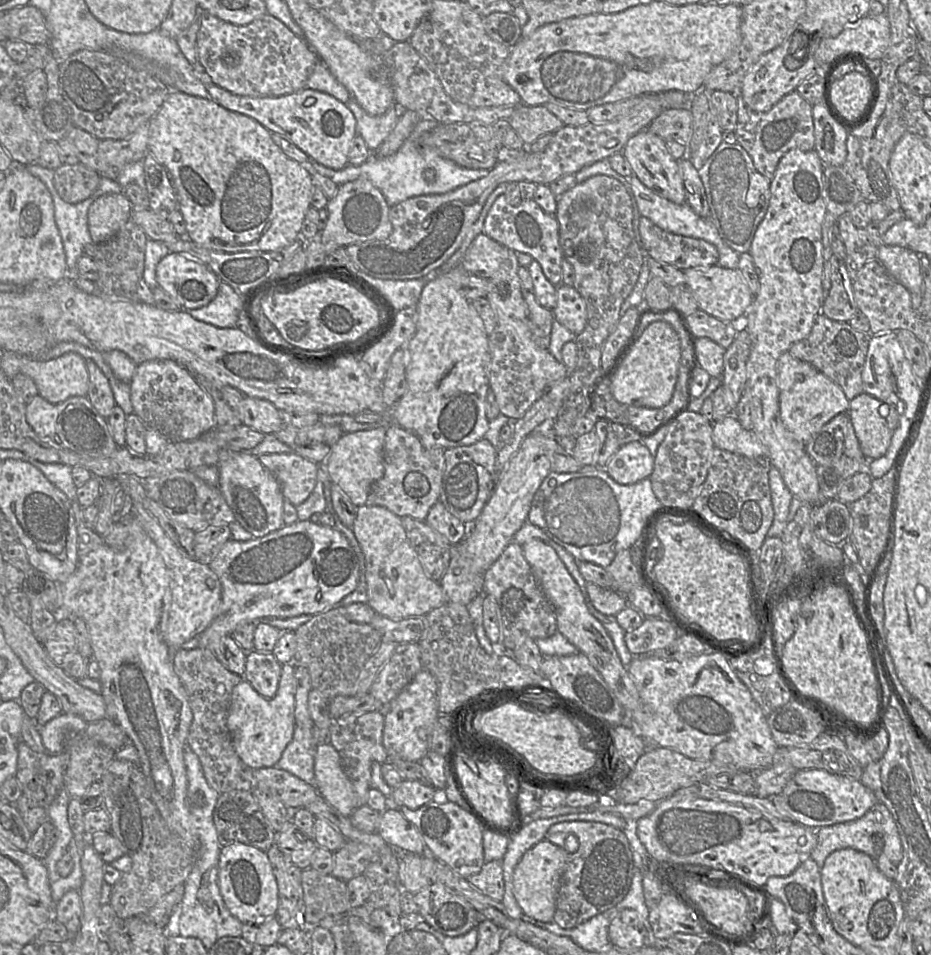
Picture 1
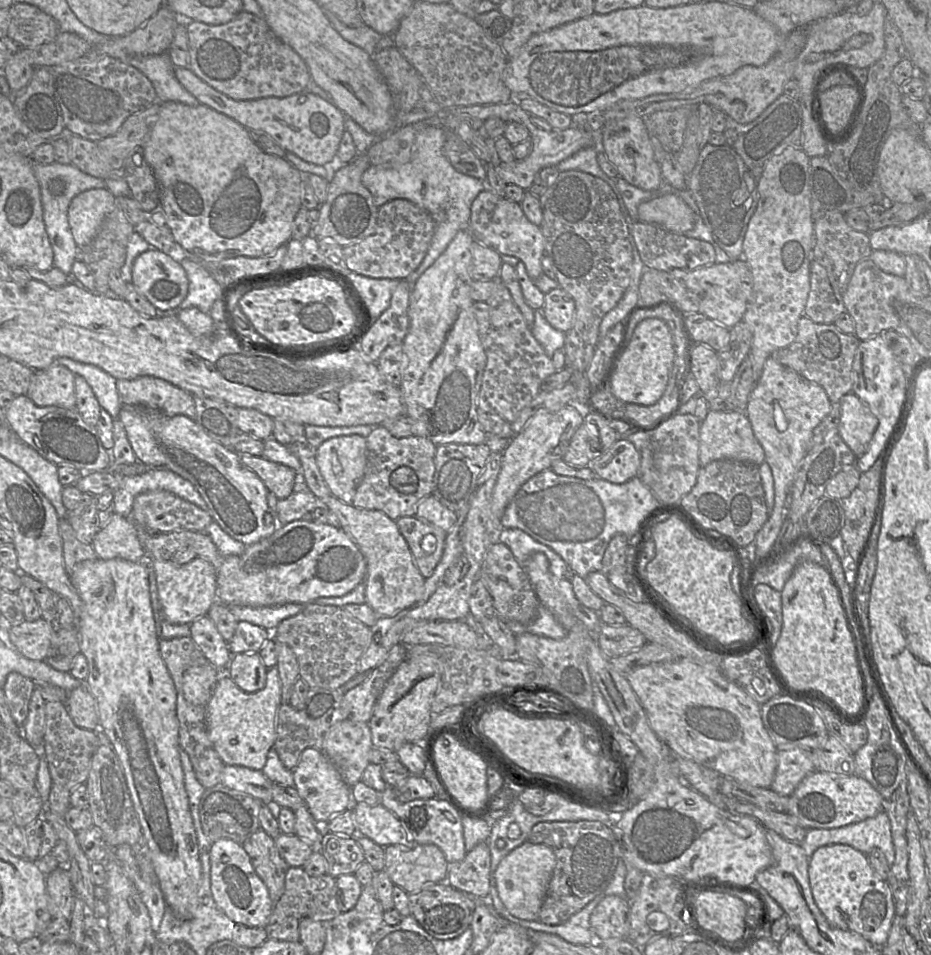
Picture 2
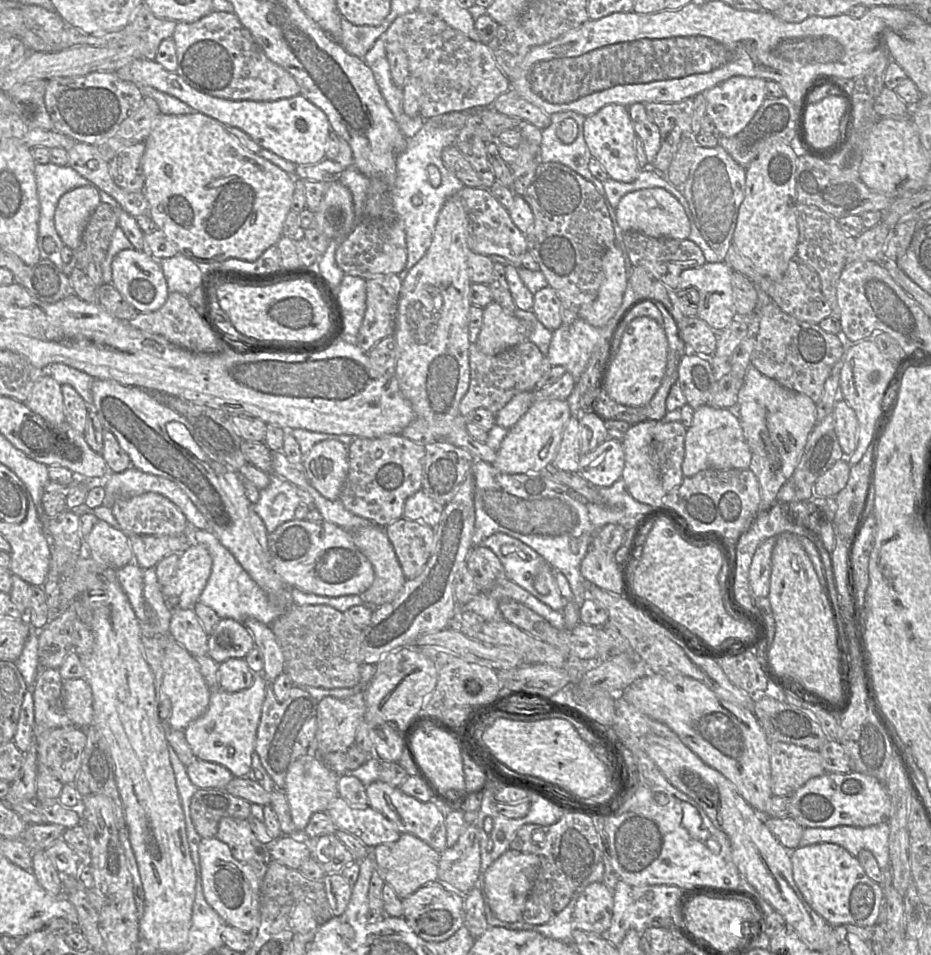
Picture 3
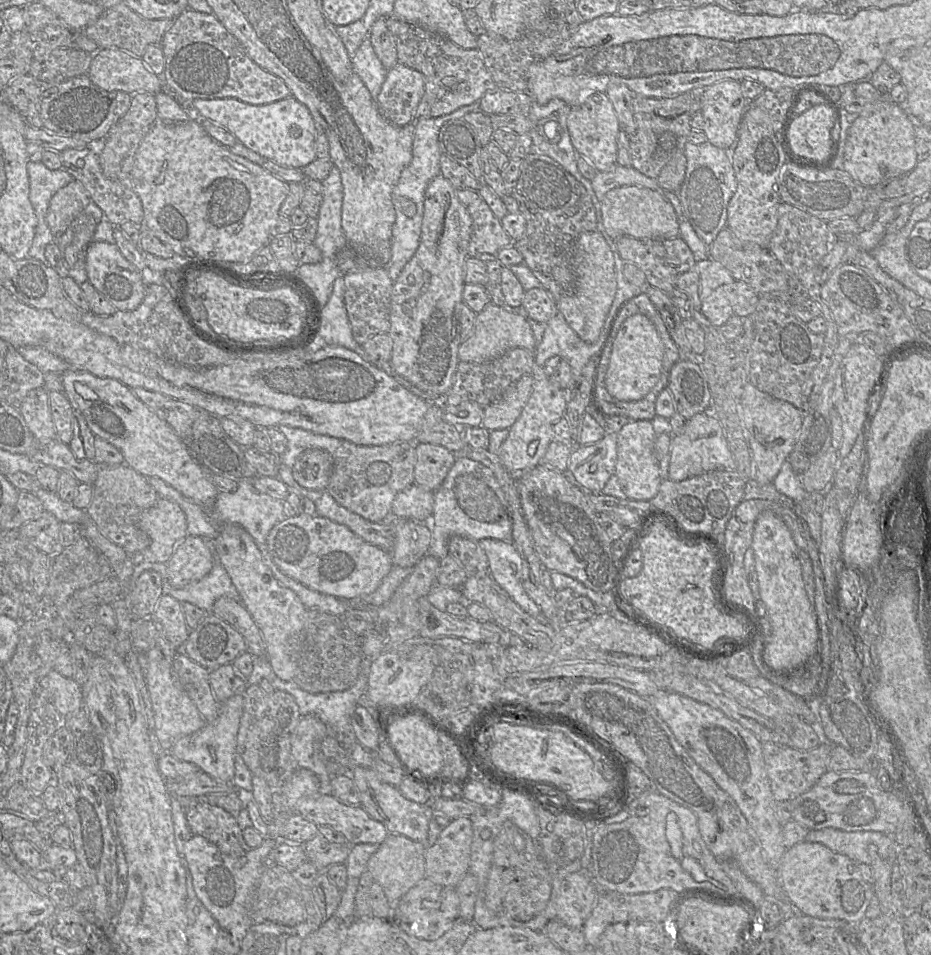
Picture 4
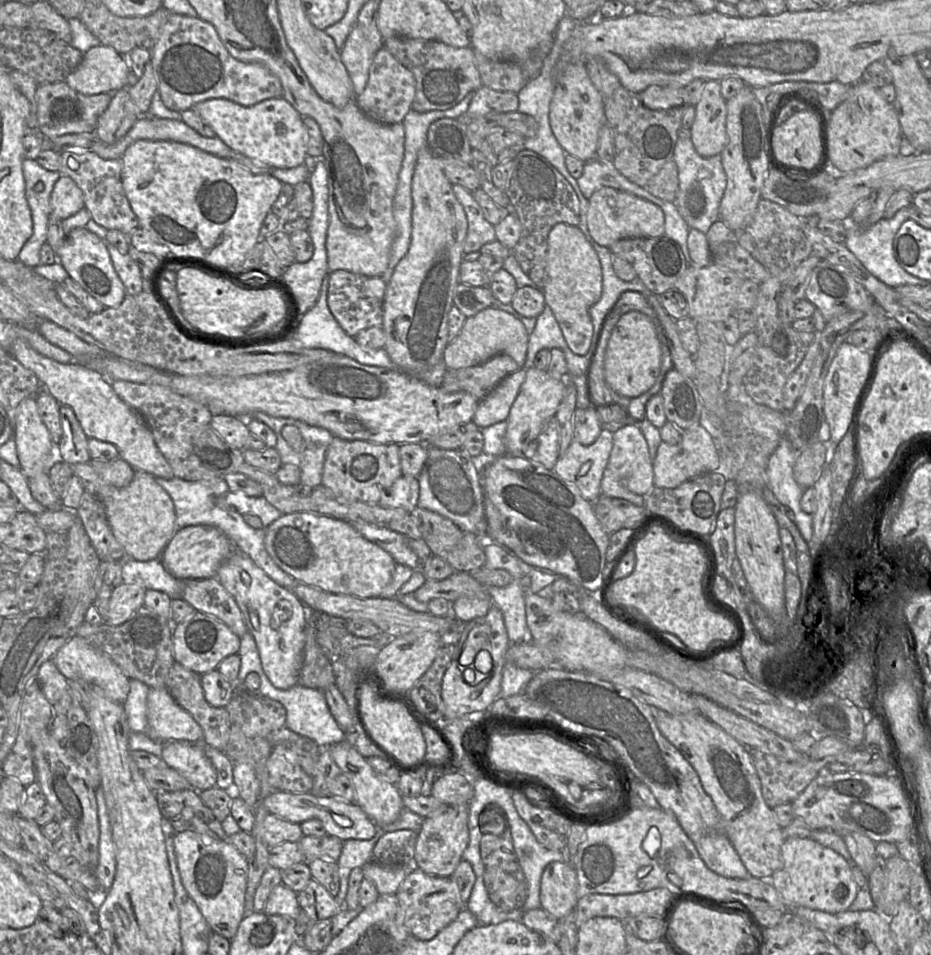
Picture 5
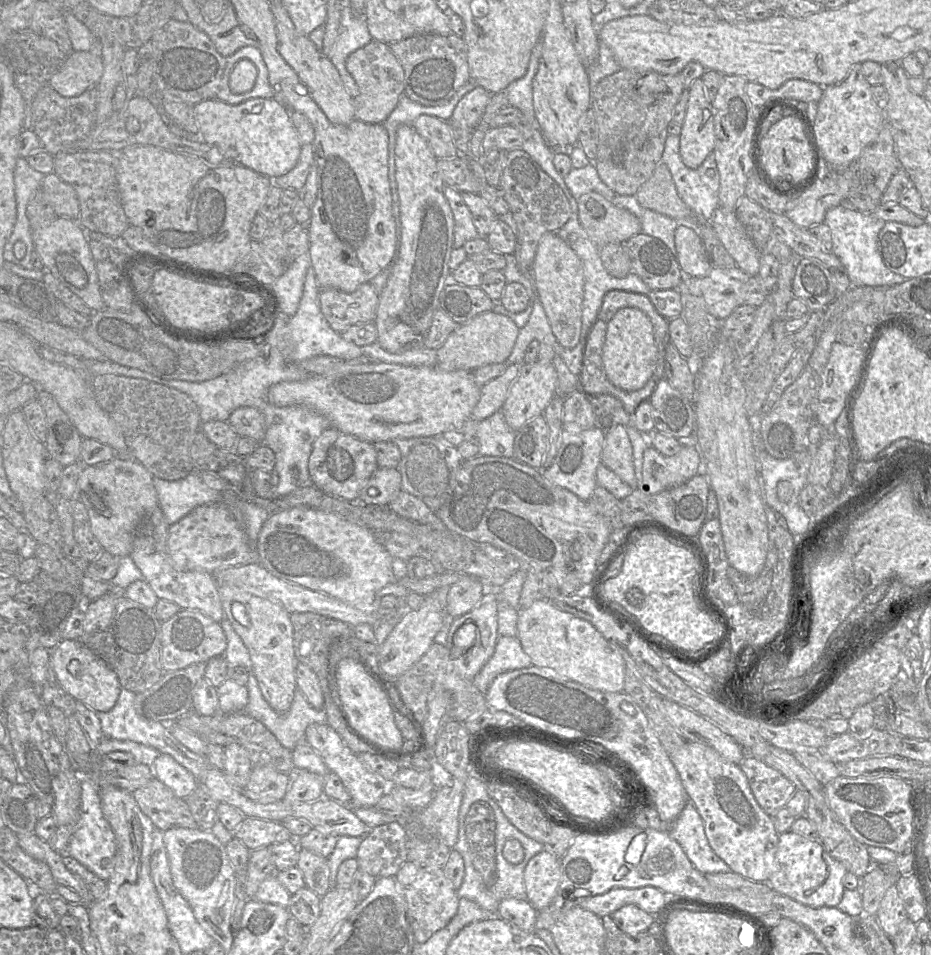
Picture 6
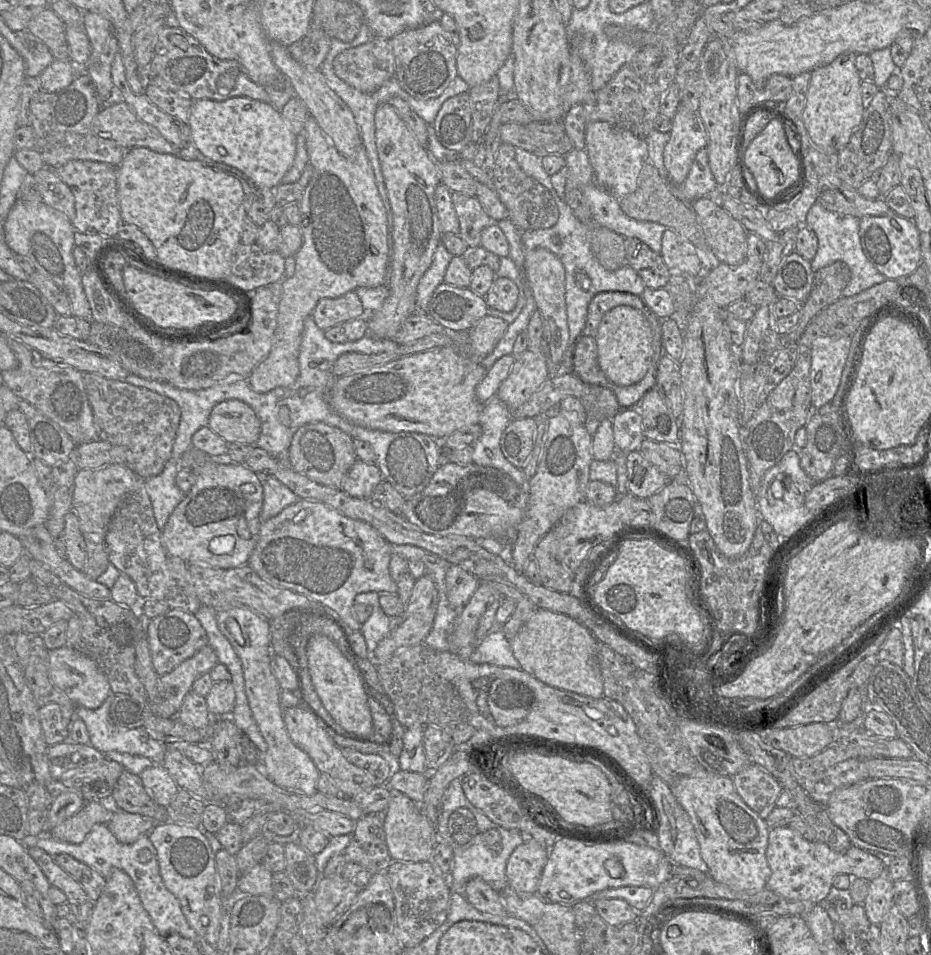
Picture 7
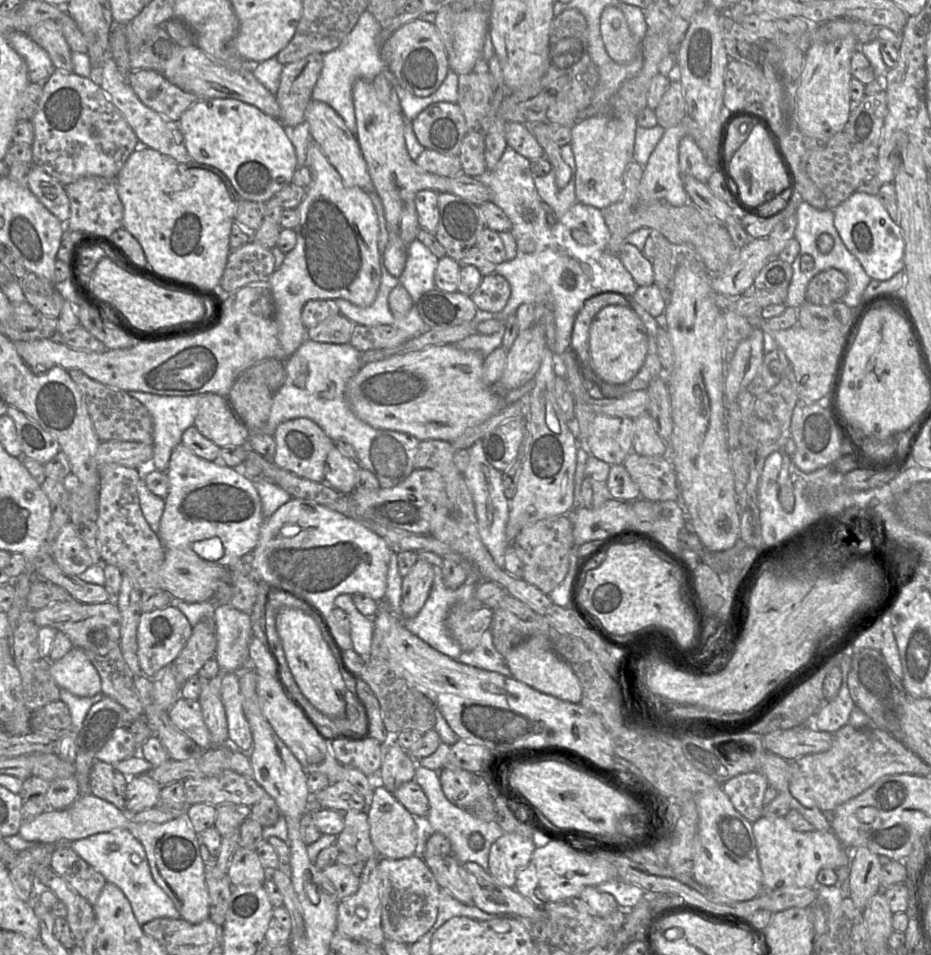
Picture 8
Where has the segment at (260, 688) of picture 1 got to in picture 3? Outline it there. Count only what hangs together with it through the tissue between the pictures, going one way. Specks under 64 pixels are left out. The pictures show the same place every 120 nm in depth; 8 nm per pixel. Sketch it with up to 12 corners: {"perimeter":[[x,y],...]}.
{"perimeter":[[244,658],[217,670],[218,687],[229,693],[250,688],[255,677]]}

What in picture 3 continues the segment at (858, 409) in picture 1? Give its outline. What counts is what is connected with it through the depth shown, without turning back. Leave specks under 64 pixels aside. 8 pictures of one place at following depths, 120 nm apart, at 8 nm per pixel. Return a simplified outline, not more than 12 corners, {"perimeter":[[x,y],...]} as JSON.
{"perimeter":[[839,399],[834,431],[845,455],[858,442],[855,411]]}

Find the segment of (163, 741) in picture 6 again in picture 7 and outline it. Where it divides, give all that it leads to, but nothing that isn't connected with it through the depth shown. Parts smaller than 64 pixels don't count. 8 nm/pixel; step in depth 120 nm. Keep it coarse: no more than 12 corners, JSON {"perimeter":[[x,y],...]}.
{"perimeter":[[112,697],[97,709],[75,706],[89,744],[162,764],[168,744],[143,727],[112,724]]}

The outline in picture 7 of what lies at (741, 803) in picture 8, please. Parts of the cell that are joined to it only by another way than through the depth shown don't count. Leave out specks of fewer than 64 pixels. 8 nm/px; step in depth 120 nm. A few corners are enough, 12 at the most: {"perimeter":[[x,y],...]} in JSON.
{"perimeter":[[749,764],[732,777],[741,800],[766,819],[783,791]]}

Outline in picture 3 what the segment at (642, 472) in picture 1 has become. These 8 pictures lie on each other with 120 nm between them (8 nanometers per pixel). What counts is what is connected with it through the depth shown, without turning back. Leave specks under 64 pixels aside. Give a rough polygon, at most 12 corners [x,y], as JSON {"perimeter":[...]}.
{"perimeter":[[621,440],[582,455],[577,473],[596,487],[621,478]]}

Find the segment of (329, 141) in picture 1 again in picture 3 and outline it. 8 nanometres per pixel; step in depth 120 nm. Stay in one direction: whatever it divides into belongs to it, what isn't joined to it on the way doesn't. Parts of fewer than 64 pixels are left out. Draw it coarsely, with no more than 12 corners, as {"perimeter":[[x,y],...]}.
{"perimeter":[[145,58],[115,71],[246,132],[297,165],[325,159],[326,114],[297,95],[204,94]]}

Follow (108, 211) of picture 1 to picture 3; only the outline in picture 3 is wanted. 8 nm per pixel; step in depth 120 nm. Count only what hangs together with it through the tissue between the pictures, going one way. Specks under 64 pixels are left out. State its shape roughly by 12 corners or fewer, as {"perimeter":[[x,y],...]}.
{"perimeter":[[81,186],[63,194],[54,224],[76,250],[100,190]]}

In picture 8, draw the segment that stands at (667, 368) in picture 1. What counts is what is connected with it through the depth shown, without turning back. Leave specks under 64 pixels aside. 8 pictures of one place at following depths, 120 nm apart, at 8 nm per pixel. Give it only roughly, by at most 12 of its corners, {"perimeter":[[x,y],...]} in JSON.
{"perimeter":[[631,307],[594,317],[595,374],[630,381],[644,364],[646,329]]}

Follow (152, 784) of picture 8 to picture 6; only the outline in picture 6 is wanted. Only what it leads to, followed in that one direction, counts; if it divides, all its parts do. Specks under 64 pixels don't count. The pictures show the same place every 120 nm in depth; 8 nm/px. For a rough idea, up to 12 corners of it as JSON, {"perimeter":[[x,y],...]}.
{"perimeter":[[159,753],[154,777],[178,797],[199,785],[169,754]]}

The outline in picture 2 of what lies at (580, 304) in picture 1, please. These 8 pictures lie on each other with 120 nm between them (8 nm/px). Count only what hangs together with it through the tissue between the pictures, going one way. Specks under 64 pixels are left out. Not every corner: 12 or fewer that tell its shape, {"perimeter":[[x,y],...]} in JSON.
{"perimeter":[[557,287],[545,294],[541,312],[555,329],[567,332],[575,302]]}

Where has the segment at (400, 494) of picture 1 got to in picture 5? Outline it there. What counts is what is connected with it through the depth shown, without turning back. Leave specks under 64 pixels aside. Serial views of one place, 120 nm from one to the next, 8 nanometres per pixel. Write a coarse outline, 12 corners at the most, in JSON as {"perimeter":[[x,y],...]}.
{"perimeter":[[334,437],[322,486],[379,504],[402,475],[398,444]]}

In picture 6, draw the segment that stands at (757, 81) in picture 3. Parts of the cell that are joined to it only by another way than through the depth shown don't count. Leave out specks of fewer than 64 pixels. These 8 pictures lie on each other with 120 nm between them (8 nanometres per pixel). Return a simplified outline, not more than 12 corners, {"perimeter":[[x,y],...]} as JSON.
{"perimeter":[[702,80],[688,89],[679,152],[698,168],[716,144],[712,101]]}

